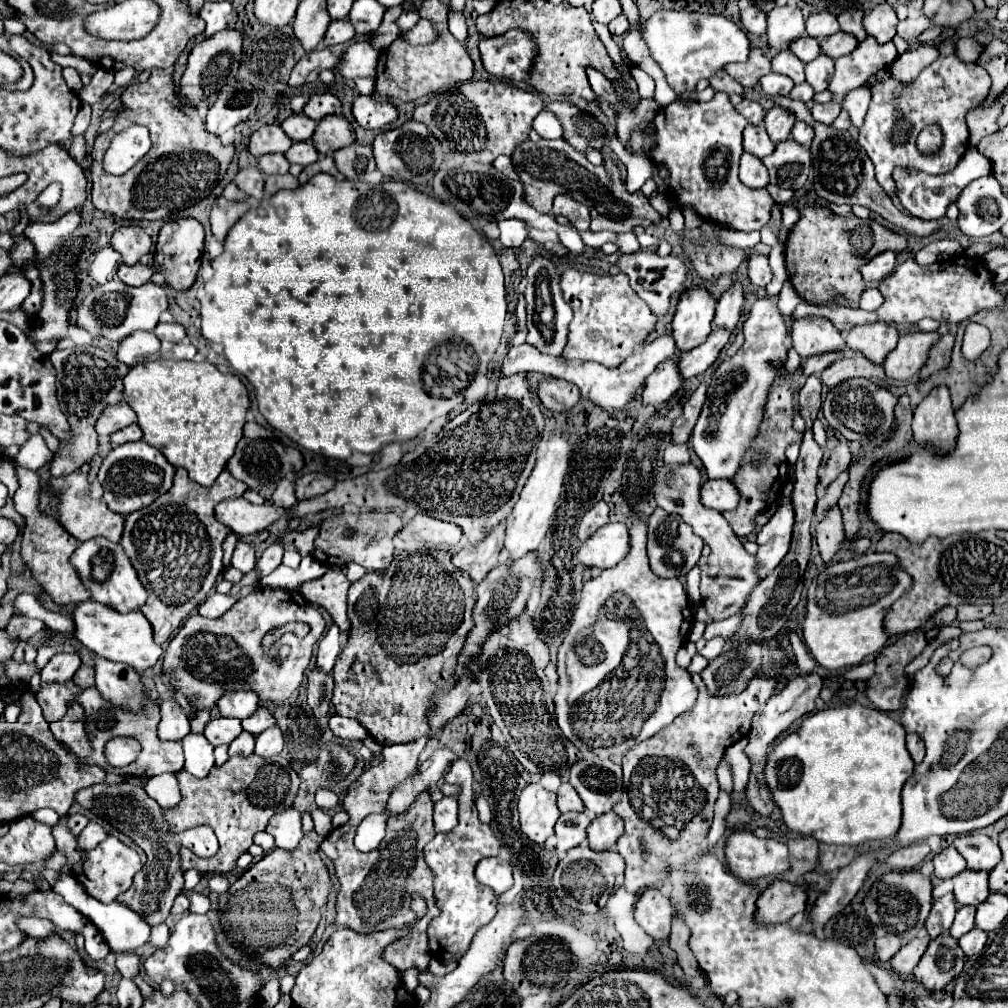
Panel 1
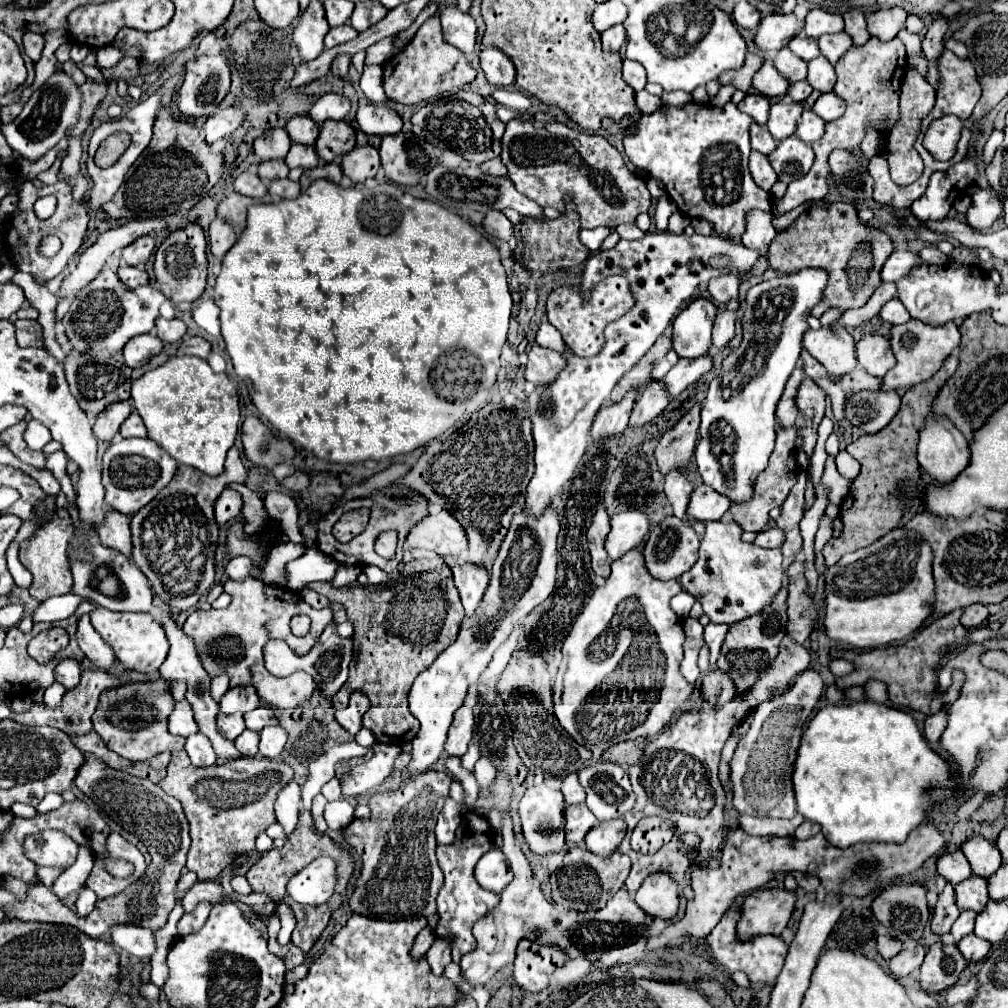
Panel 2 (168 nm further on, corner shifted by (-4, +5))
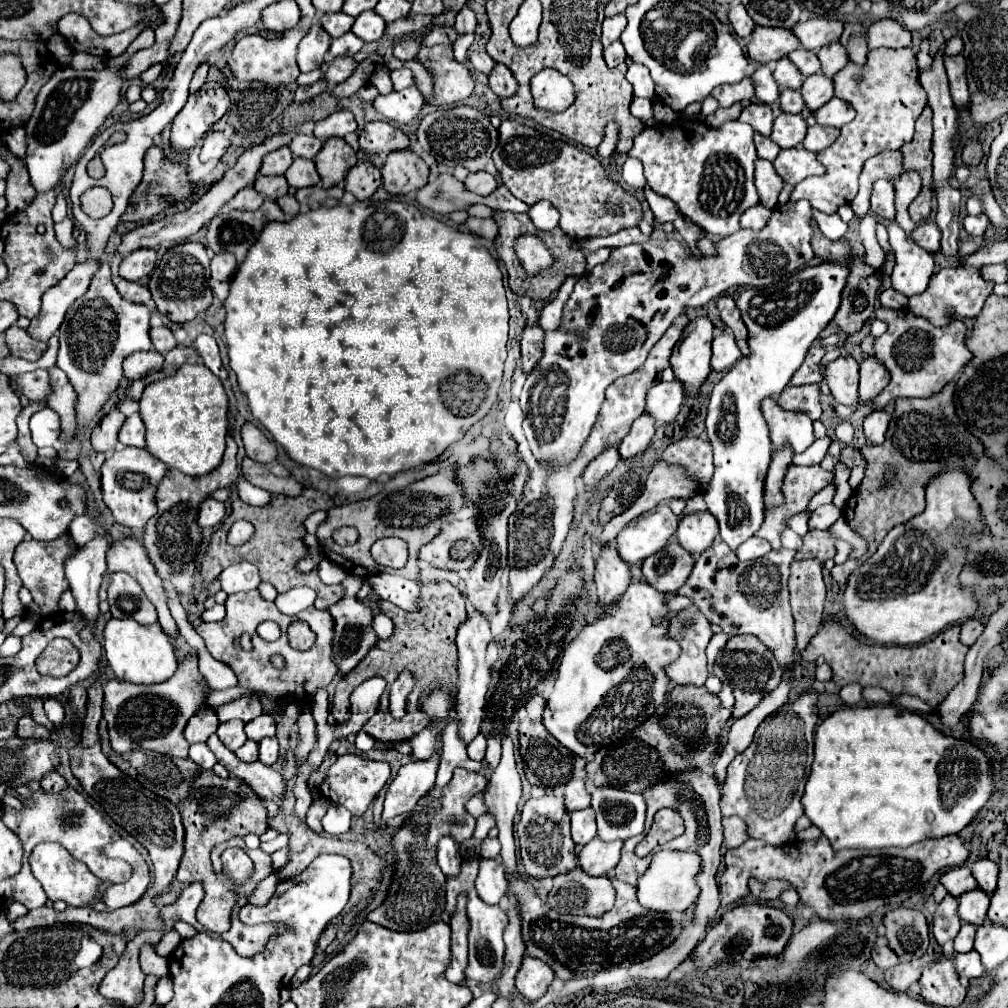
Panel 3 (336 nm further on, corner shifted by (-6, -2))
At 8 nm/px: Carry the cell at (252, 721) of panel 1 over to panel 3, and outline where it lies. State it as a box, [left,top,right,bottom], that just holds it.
[246,713,276,741]

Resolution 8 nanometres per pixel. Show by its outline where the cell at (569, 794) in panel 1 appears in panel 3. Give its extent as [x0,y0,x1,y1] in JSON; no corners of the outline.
[564,779,590,813]

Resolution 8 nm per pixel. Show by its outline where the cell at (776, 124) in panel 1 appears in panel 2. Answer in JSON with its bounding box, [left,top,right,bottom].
[768,102,802,140]

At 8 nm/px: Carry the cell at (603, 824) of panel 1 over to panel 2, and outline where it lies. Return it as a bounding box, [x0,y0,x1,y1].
[586,820,626,856]

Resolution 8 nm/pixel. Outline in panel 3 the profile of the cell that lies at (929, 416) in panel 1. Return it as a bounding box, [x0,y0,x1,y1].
[844,471,982,645]

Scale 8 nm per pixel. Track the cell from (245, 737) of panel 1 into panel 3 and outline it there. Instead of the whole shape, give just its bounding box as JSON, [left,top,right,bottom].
[236,741,258,763]

